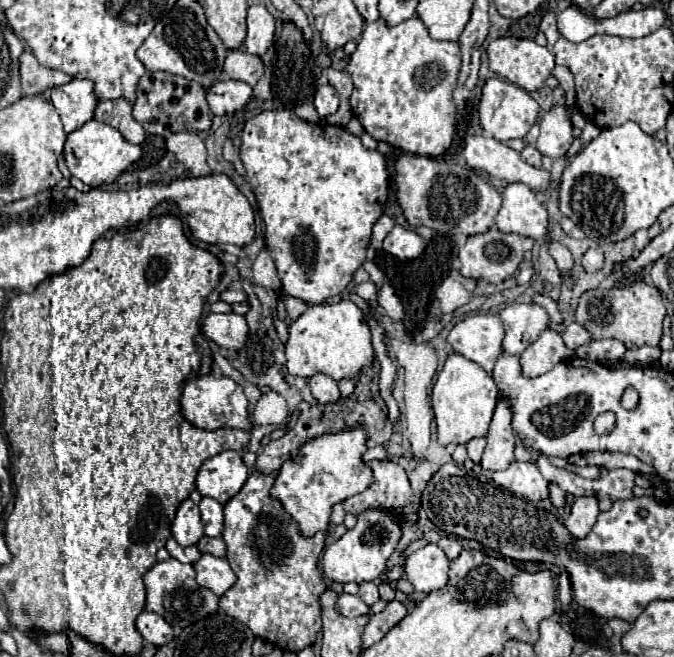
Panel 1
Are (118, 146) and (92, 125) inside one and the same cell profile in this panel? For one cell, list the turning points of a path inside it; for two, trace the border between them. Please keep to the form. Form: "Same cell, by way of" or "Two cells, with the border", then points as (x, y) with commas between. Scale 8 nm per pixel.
Same cell, by way of (103, 134)

